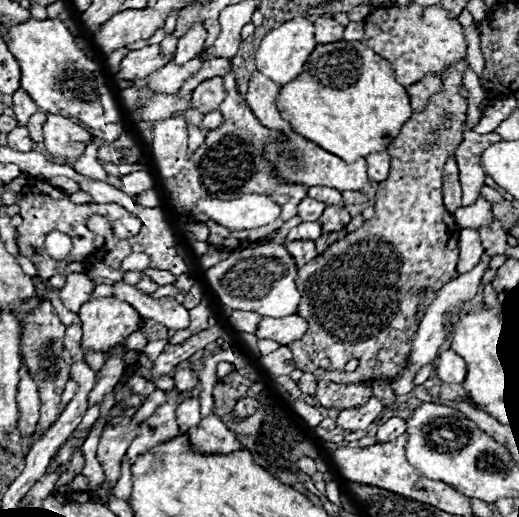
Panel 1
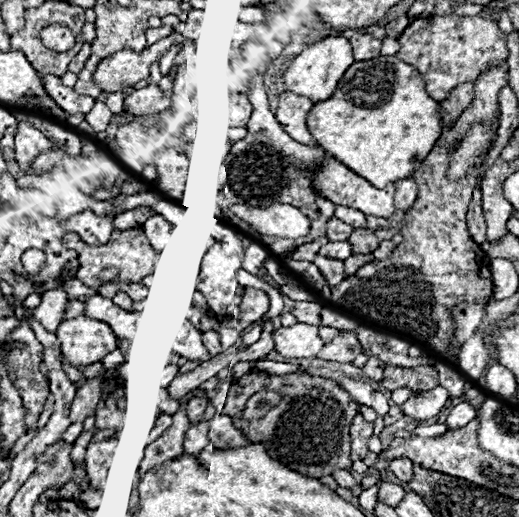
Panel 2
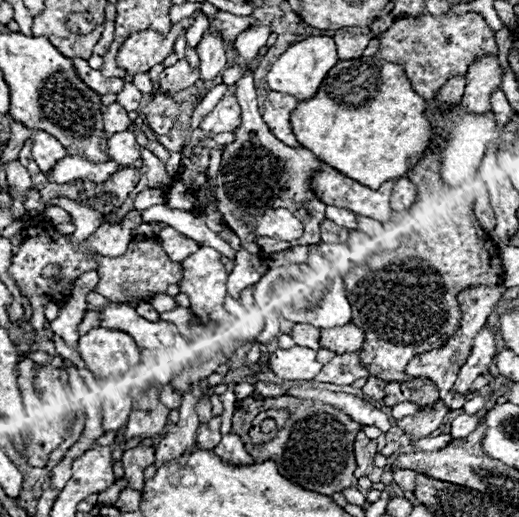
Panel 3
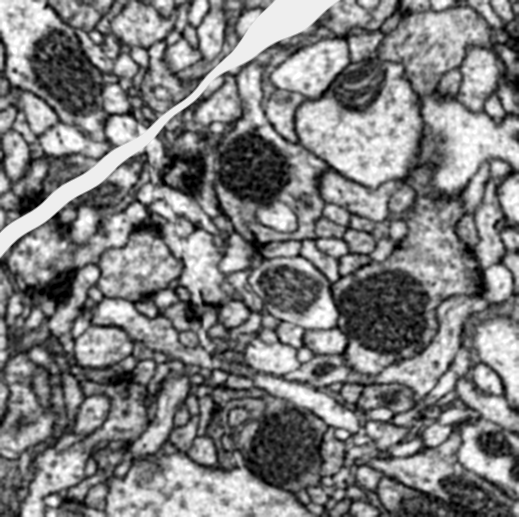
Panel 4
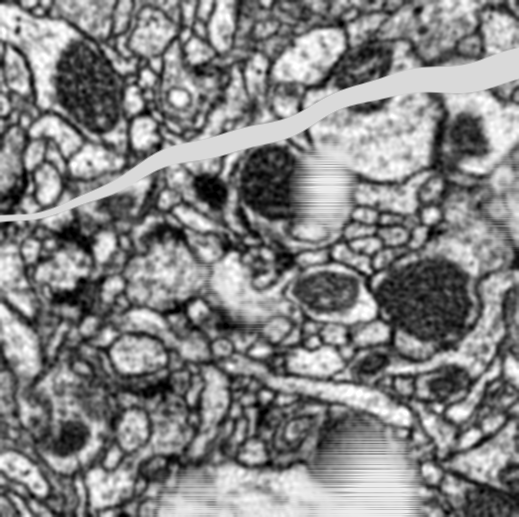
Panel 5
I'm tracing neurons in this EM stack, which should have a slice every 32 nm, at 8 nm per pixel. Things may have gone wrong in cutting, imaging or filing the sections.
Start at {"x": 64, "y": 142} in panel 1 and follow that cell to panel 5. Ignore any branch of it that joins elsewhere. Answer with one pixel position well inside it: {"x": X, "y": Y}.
{"x": 67, "y": 138}

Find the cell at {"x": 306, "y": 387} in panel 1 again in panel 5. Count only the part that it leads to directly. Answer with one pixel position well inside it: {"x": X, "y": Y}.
{"x": 404, "y": 386}

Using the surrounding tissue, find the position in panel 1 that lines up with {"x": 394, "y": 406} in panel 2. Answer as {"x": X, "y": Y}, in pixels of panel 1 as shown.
{"x": 326, "y": 418}

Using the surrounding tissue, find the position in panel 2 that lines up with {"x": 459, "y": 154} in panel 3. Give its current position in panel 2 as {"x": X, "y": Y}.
{"x": 462, "y": 155}

